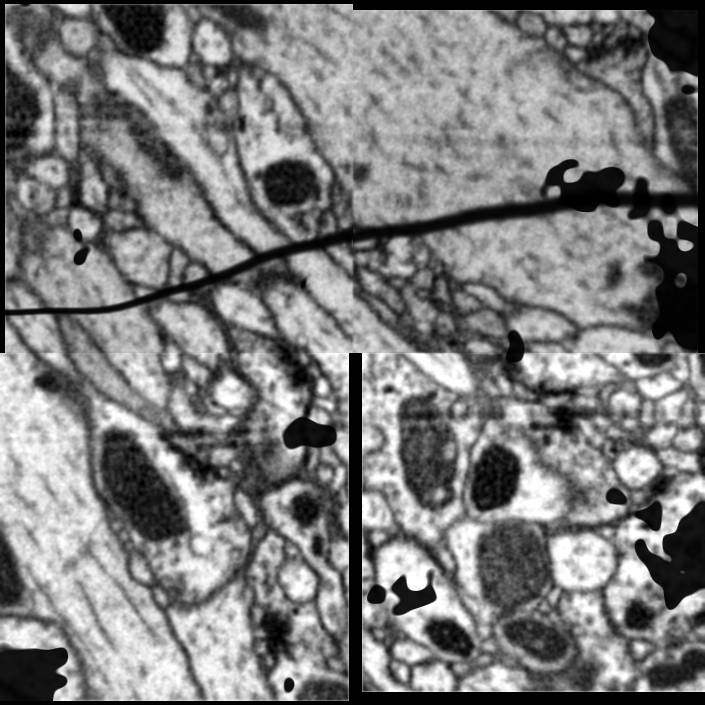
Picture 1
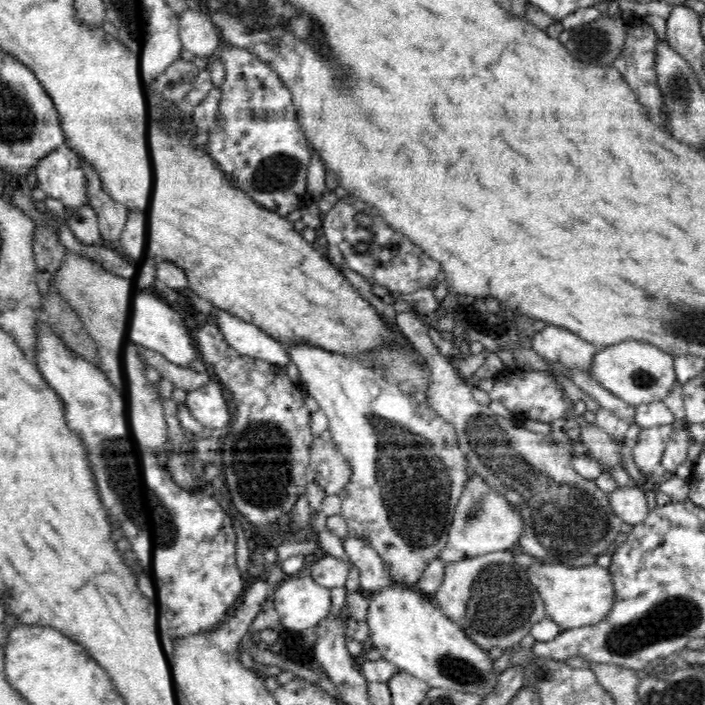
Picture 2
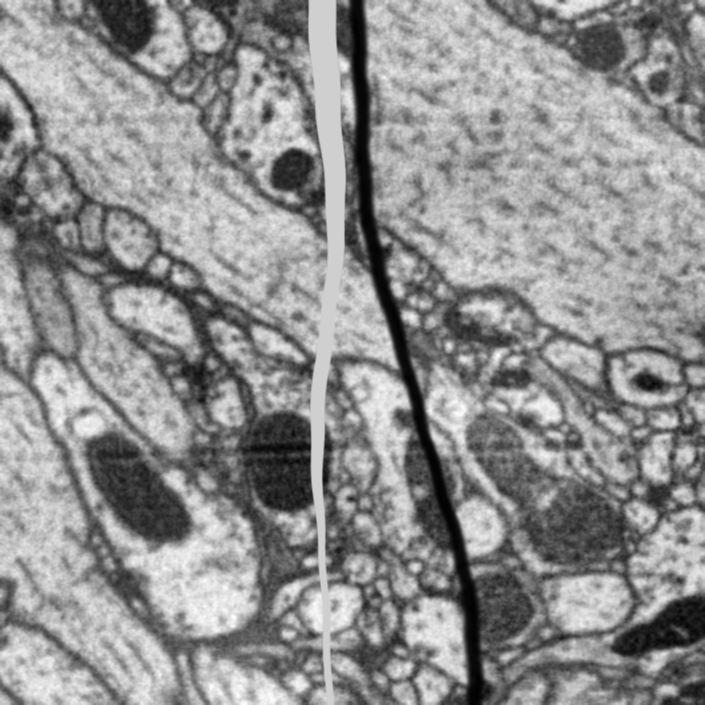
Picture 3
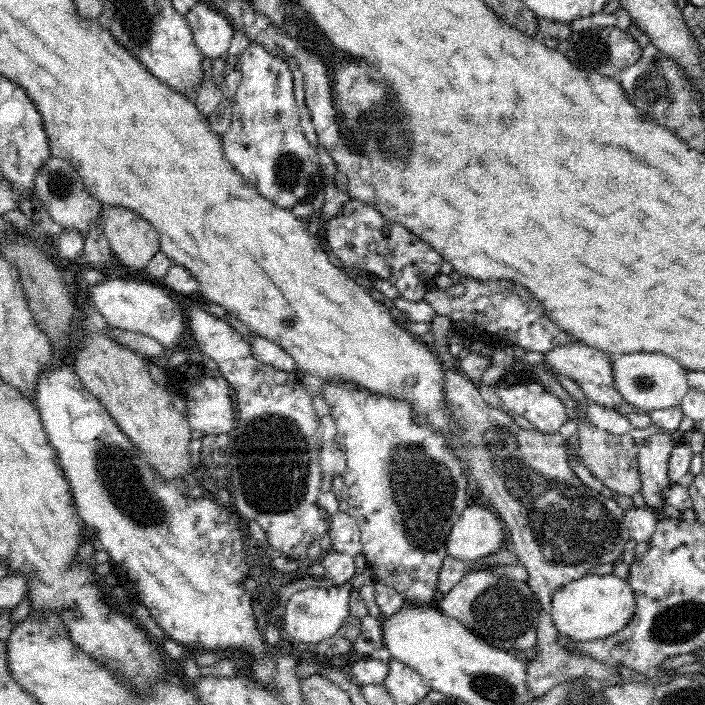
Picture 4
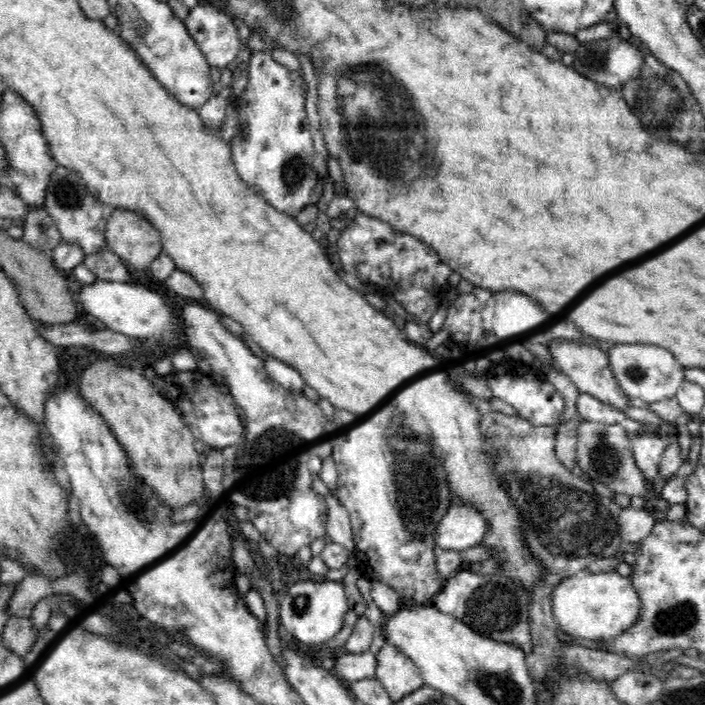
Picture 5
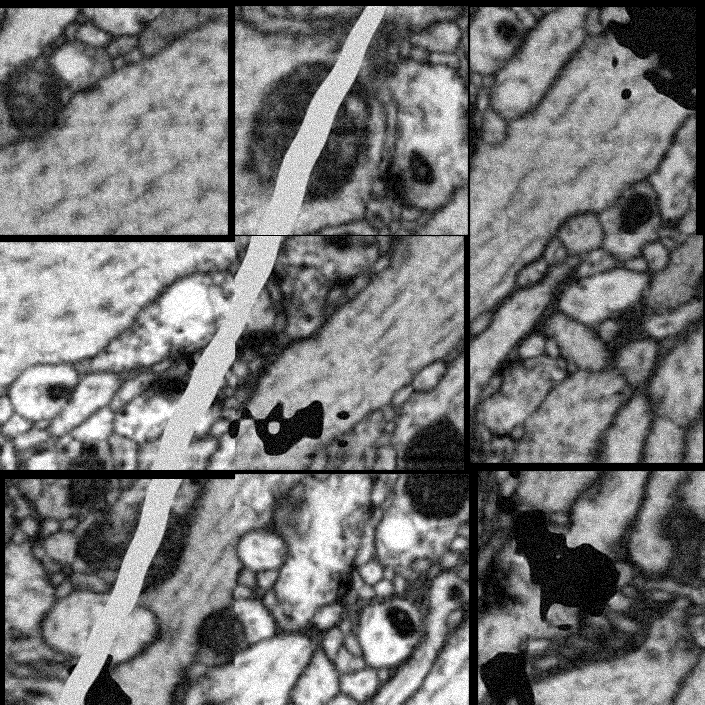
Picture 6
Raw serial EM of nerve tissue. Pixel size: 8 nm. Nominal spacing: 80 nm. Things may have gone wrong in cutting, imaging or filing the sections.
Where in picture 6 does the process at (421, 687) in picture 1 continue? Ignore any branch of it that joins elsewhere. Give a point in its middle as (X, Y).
(319, 682)

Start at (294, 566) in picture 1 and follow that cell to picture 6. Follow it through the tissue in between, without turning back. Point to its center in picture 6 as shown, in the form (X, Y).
(388, 631)

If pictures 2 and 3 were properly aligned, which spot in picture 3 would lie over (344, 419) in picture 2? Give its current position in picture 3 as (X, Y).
(378, 415)

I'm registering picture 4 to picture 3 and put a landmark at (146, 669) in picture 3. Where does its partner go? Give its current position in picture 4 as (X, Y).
(149, 670)

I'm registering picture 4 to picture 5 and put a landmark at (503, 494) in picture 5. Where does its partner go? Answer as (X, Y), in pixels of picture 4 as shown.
(509, 503)

